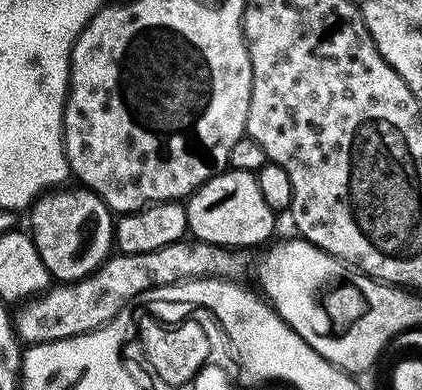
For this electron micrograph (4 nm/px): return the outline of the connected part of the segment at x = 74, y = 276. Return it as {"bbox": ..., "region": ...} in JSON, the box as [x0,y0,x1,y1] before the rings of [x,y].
{"bbox":[29,187,117,283],"region":[[[60,187],[44,193],[29,210],[30,236],[45,267],[59,283],[74,283],[91,277],[106,264],[117,245],[117,217],[107,202],[86,187],[71,188]]]}

